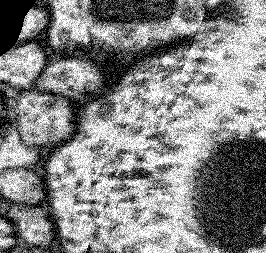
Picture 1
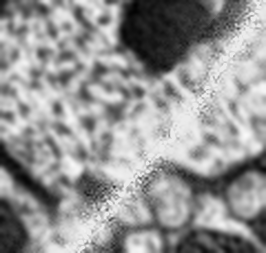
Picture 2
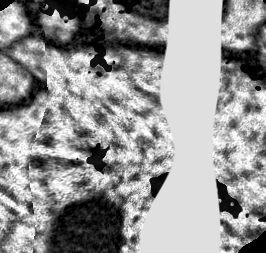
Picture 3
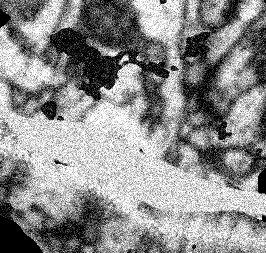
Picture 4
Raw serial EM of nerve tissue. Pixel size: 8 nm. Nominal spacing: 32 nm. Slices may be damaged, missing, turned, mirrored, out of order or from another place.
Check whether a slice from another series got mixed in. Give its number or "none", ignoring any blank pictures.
4

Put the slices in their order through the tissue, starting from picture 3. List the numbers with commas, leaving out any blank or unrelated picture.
3, 2, 1

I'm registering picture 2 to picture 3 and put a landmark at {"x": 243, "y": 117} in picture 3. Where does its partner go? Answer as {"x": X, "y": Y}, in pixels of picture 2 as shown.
{"x": 13, "y": 110}

